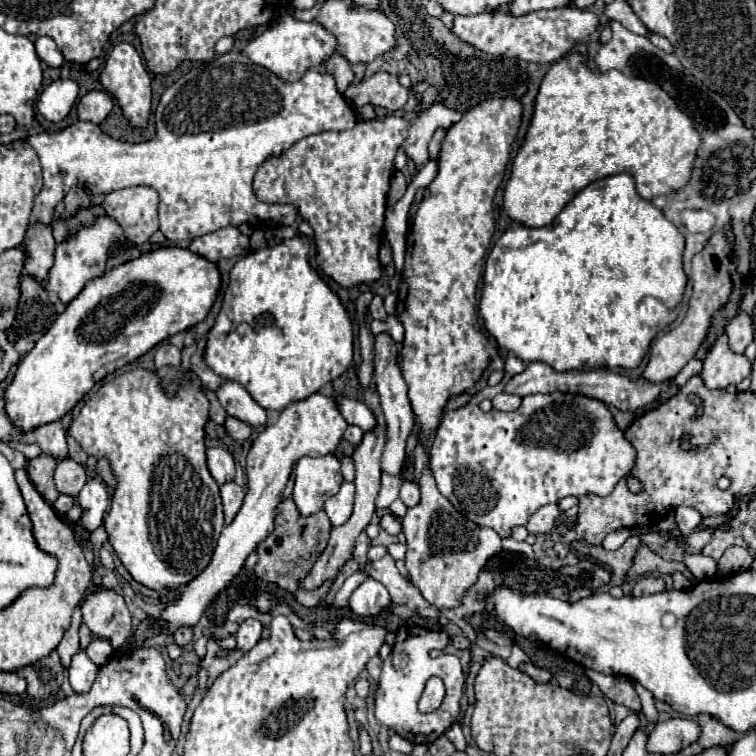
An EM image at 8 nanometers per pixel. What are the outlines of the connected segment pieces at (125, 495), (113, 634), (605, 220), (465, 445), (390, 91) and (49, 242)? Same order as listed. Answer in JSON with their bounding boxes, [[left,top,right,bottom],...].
[[67,369,225,591],[81,591,131,649],[479,173,687,371],[431,393,635,537],[345,73,407,111],[23,221,55,281]]

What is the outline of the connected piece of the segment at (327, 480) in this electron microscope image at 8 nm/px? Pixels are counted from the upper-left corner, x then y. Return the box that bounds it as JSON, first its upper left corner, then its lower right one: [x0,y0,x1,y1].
[293,455,343,515]

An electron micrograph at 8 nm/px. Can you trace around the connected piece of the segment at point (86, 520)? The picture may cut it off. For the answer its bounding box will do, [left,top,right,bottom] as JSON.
[79,475,109,531]

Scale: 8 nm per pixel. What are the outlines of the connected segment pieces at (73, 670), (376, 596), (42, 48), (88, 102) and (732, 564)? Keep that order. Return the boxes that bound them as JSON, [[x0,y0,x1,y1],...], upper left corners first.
[[69,651,99,693],[349,579,391,617],[35,37,63,67],[77,91,113,123],[717,547,753,577]]

